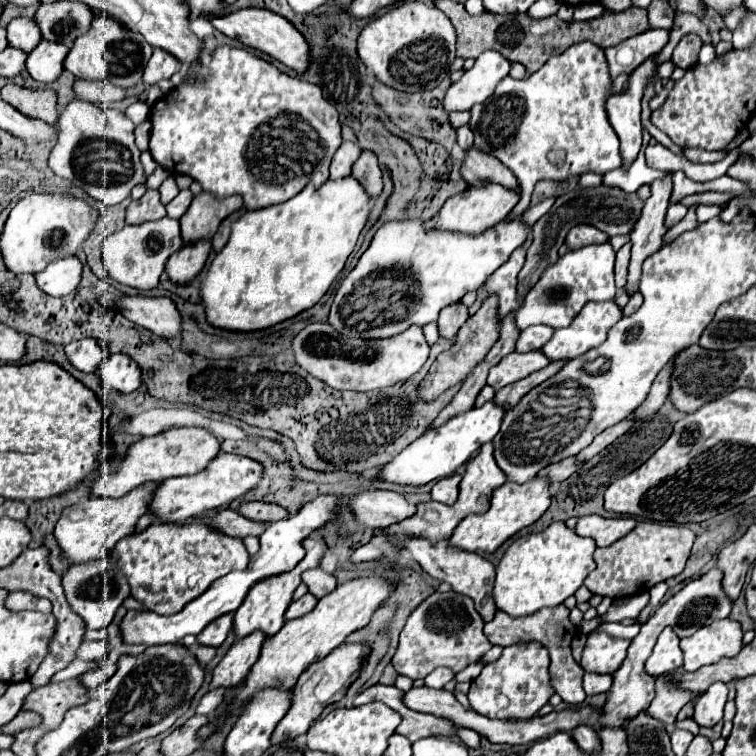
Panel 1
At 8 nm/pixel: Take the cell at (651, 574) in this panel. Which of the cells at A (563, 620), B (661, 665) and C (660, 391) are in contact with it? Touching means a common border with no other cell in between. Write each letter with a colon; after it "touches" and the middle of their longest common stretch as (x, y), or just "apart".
A: apart
B: apart
C: apart

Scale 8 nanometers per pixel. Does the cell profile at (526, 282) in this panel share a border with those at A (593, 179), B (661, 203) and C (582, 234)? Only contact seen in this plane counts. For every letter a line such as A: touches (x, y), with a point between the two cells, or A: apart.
A: touches (587, 187)
B: touches (637, 219)
C: touches (589, 224)

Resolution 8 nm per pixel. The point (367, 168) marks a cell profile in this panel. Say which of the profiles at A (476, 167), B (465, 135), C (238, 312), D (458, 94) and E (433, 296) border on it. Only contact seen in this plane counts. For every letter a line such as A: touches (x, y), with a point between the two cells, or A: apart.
A: apart
B: apart
C: touches (362, 184)
D: apart
E: apart

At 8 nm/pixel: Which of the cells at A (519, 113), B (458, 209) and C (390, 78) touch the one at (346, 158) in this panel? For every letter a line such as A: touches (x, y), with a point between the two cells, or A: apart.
A: apart
B: apart
C: apart

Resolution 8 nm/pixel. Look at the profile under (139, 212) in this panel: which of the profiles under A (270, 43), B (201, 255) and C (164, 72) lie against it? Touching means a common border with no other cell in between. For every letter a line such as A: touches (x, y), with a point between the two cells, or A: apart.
A: apart
B: apart
C: apart

